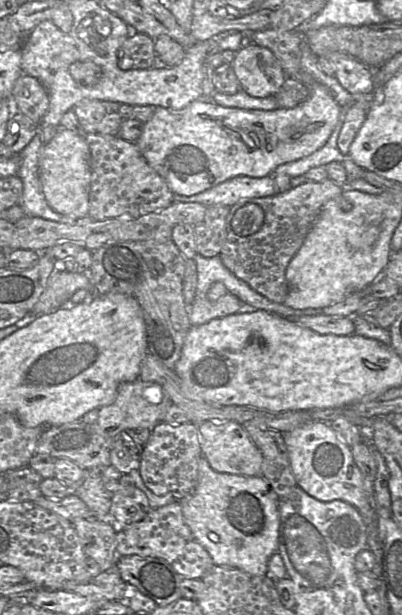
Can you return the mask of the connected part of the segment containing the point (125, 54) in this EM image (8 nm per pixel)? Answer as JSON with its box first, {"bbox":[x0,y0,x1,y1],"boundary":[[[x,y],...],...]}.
{"bbox":[118,33,159,69],"boundary":[[[130,33],[119,49],[118,60],[123,58],[131,60],[131,69],[150,69],[159,64],[154,39],[144,33]]]}

